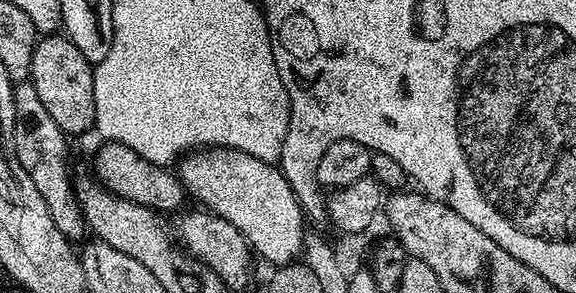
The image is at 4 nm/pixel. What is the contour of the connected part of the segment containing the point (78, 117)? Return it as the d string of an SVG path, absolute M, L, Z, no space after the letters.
M47 35L36 44L29 81L35 86L41 103L45 103L45 111L53 115L53 123L57 123L65 135L92 132L95 129L95 70L92 62L87 61L81 51L77 51L67 36Z

